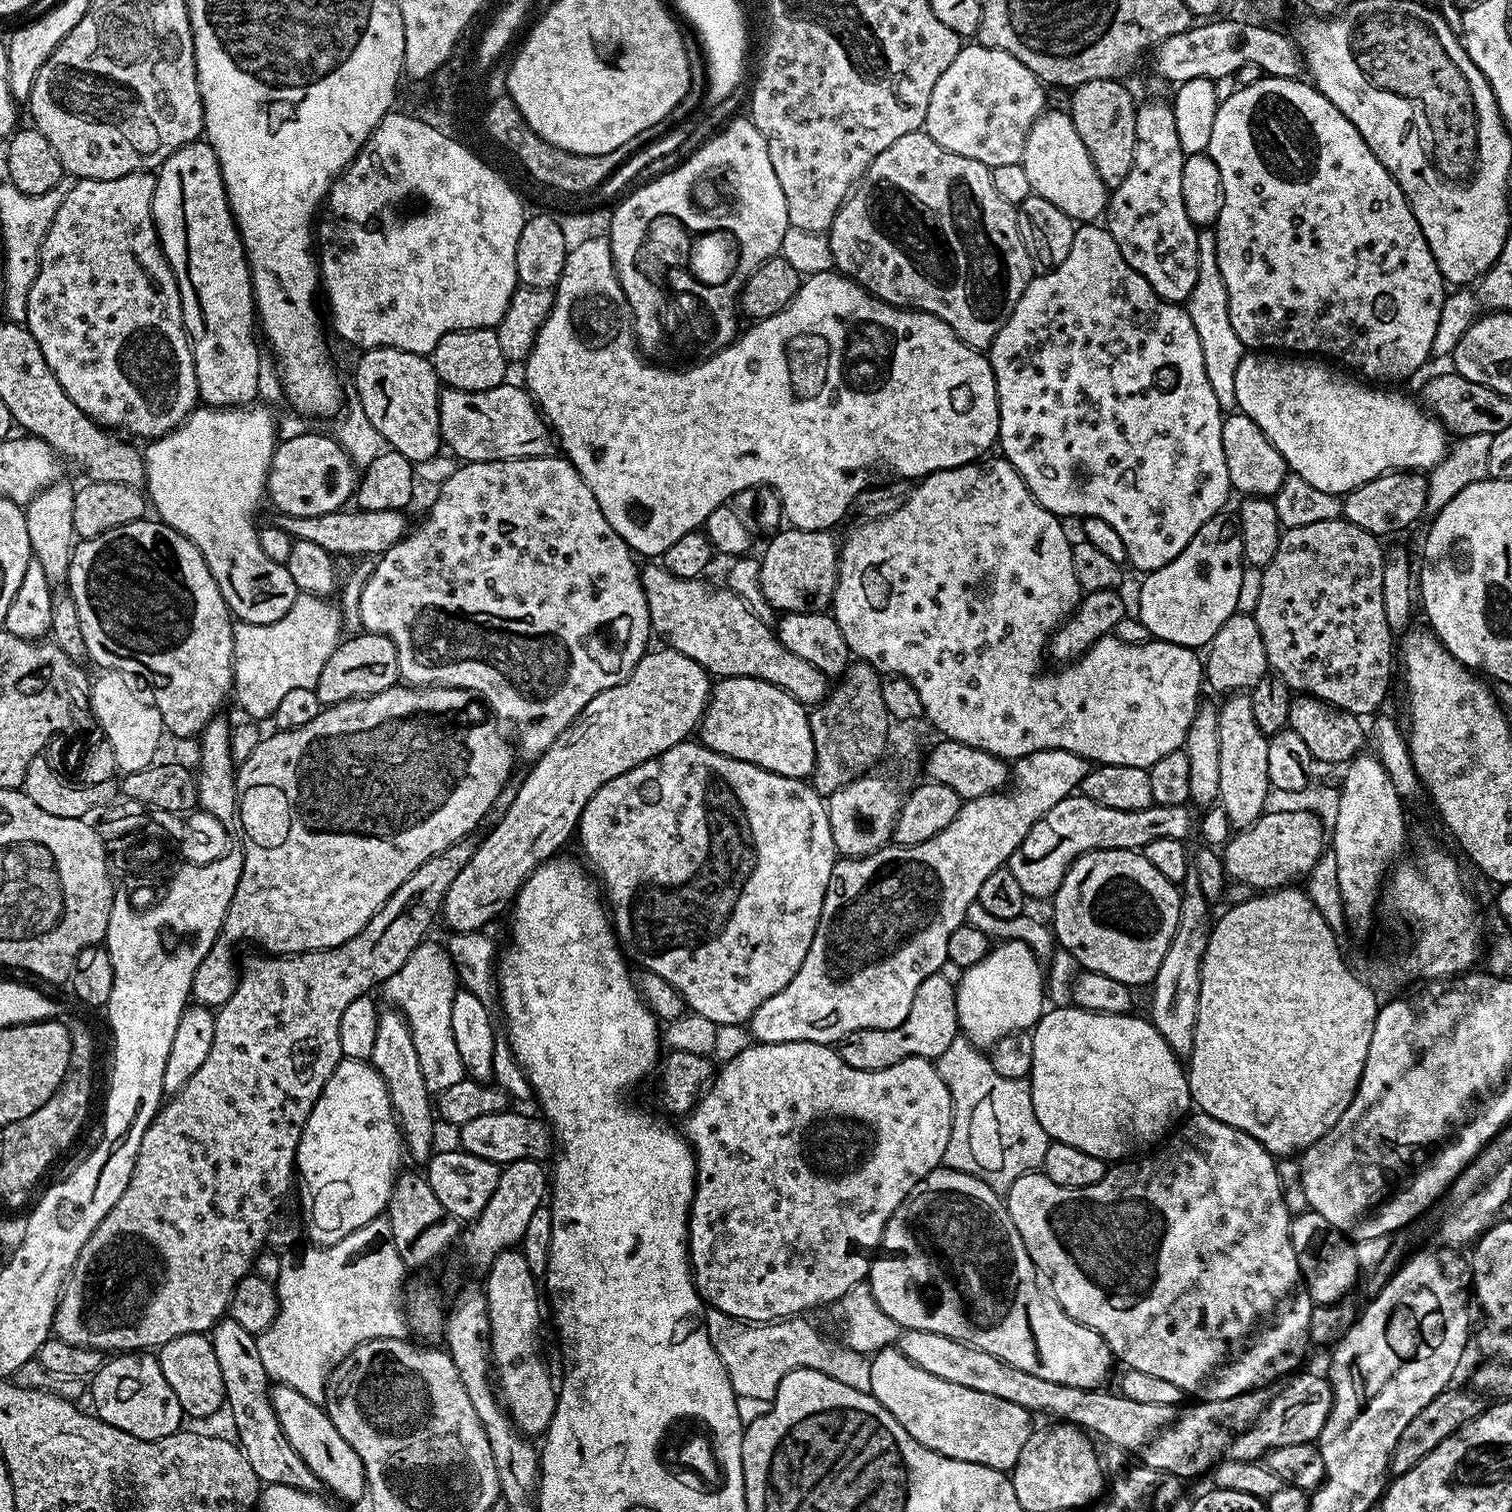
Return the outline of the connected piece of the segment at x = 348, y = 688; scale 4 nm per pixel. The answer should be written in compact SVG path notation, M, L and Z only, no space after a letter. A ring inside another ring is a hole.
M361 631L359 635L352 636L349 640L348 637L341 639L334 654L326 658L326 666L322 666L322 674L318 674L315 687L321 705L357 700L360 696L373 696L387 688L397 687L400 671L398 650L394 650L394 642L373 632Z

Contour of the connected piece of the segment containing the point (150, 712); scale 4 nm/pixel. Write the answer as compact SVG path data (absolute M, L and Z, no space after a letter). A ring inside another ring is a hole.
M104 670L100 677L91 681L90 716L96 719L101 728L103 739L108 740L114 748L117 769L127 774L142 771L157 763L157 752L161 748L166 729L162 722L162 714L156 705L144 700L128 685L123 671Z

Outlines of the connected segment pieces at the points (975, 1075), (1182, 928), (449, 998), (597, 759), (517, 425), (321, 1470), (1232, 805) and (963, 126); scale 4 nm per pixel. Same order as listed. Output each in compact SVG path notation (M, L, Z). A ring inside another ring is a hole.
M958 1034L934 1063L952 1099L952 1129L944 1155L947 1167L970 1174L1004 1194L1022 1174L1043 1165L1050 1137L1034 1114L1028 1080L1002 1078L991 1059L963 1034Z
M1189 867L1180 893L1180 917L1178 926L1174 930L1174 938L1170 942L1170 950L1166 950L1166 958L1162 958L1162 966L1158 966L1158 974L1151 983L1152 991L1152 1013L1150 1019L1152 1025L1166 1038L1170 1050L1174 1050L1177 1056L1188 1058L1192 1055L1194 1046L1194 1026L1198 1018L1198 990L1200 989L1200 971L1202 970L1202 958L1206 954L1206 942L1210 942L1212 925L1214 923L1214 912L1210 909L1210 901L1202 894L1202 886L1198 882L1198 870Z
M421 942L402 962L402 970L385 980L382 991L388 995L389 1005L395 1006L408 1023L414 1038L414 1050L418 1050L418 1066L422 1066L422 1078L429 1093L438 1094L465 1079L462 1059L458 1056L457 1043L451 1030L451 1007L458 991L458 981L452 958L443 943Z
M669 646L662 648L661 652L645 652L636 669L623 682L590 698L578 719L562 730L541 756L536 757L529 767L533 768L529 770L528 777L521 782L516 797L509 802L504 817L481 844L475 845L470 862L462 866L462 874L450 882L450 890L444 895L442 920L449 924L453 933L487 929L487 924L515 901L516 893L527 882L528 875L540 864L553 859L571 836L573 839L586 802L590 802L590 798L594 798L610 778L618 778L618 774L626 774L626 770L634 770L634 766L670 750L676 744L685 743L691 737L688 735L699 729L713 686L709 672L694 658L688 658Z
M505 382L477 392L441 387L438 402L440 438L443 447L457 456L457 461L473 464L521 456L547 456L553 451L554 436L544 415L527 388L516 384Z
M276 1384L270 1392L273 1410L278 1422L285 1431L286 1438L302 1462L320 1479L325 1489L329 1488L336 1496L344 1500L361 1500L366 1496L368 1483L362 1466L362 1458L354 1454L354 1446L338 1434L334 1422L328 1417L327 1411L321 1405L307 1401L302 1394L288 1385Z
M1232 694L1225 700L1228 701L1219 705L1218 718L1218 786L1220 787L1218 804L1226 810L1233 825L1241 829L1247 828L1266 811L1264 803L1268 800L1268 792L1270 793L1266 770L1268 736L1264 735L1254 720L1250 695Z
M968 42L961 47L954 62L946 66L938 82L934 82L934 94L930 94L930 106L926 106L923 131L934 138L938 146L954 154L962 154L962 158L974 158L974 162L982 162L988 168L1018 164L1024 159L1026 138L1034 122L1045 111L1044 91L1046 88L1041 80L1026 66L1022 66L1014 54L988 48L979 42Z

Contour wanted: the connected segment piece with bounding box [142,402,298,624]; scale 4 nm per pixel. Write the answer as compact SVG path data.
M260 402L238 408L197 406L174 431L157 436L142 452L147 476L146 496L151 507L152 504L156 507L155 515L198 546L210 574L214 574L214 582L218 582L218 590L222 590L229 613L246 624L278 622L278 618L294 606L298 595L286 564L274 562L262 554L260 528L256 524L256 511L266 500L268 467L278 443L278 420L271 411L271 407Z

